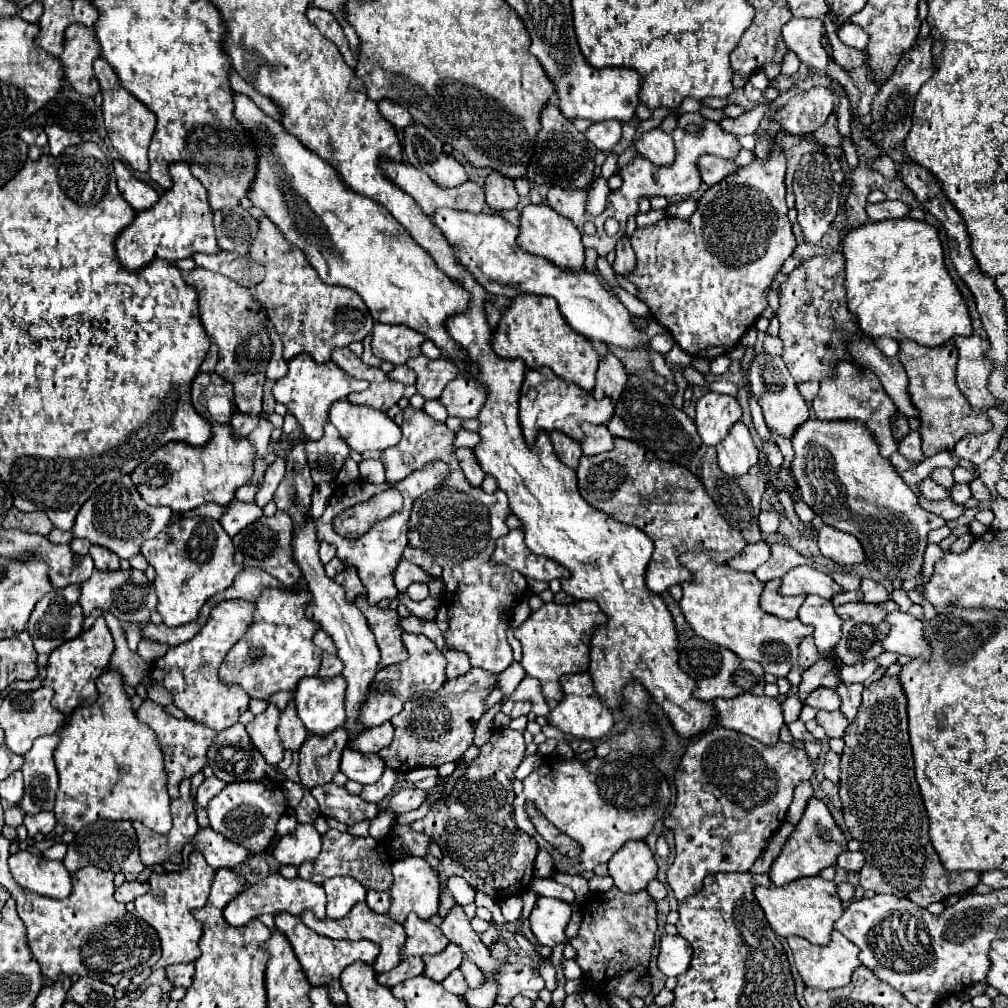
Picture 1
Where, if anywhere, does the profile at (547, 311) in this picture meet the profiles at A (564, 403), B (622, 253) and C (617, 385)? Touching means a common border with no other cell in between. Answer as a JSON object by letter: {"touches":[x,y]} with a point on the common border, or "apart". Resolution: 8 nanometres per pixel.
{"A":{"touches":[561,377]},"B":"apart","C":{"touches":[595,374]}}

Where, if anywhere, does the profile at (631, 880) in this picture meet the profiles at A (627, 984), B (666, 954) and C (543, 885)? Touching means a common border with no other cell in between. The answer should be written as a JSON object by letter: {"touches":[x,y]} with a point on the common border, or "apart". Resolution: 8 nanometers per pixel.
{"A":{"touches":[630,893]},"B":"apart","C":"apart"}

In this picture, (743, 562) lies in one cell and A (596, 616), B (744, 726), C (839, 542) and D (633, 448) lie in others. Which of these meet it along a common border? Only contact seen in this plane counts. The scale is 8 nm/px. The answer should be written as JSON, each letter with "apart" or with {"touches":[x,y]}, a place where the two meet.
{"A":"apart","B":"apart","C":"apart","D":{"touches":[738,553]}}

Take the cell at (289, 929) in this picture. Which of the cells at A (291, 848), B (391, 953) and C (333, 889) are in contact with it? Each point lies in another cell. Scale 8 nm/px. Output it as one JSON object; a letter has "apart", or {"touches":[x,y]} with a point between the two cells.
{"A":"apart","B":{"touches":[342,939]},"C":"apart"}

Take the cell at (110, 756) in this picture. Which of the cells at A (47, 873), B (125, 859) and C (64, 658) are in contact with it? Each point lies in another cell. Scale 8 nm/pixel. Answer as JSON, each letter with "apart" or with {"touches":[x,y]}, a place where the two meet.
{"A":"apart","B":{"touches":[105,819]},"C":{"touches":[92,701]}}

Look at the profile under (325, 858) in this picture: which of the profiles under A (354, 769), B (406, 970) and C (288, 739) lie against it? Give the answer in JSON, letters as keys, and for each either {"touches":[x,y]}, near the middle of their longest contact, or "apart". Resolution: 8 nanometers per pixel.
{"A":"apart","B":"apart","C":"apart"}

